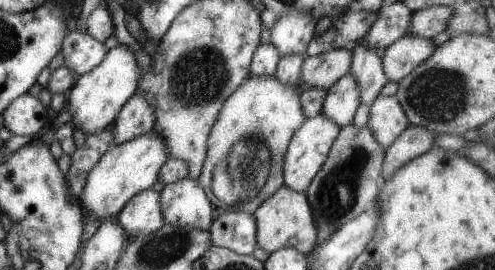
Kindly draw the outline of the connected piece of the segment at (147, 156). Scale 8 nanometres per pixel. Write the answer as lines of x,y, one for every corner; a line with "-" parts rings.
152,128
148,133
142,133
126,143
116,143
93,165
84,189
81,194
80,205
84,209
84,217
87,214
96,219
108,220
109,217
117,216
120,210
141,191
152,188
158,181
158,171
168,160
166,153
166,141
162,141
162,135

